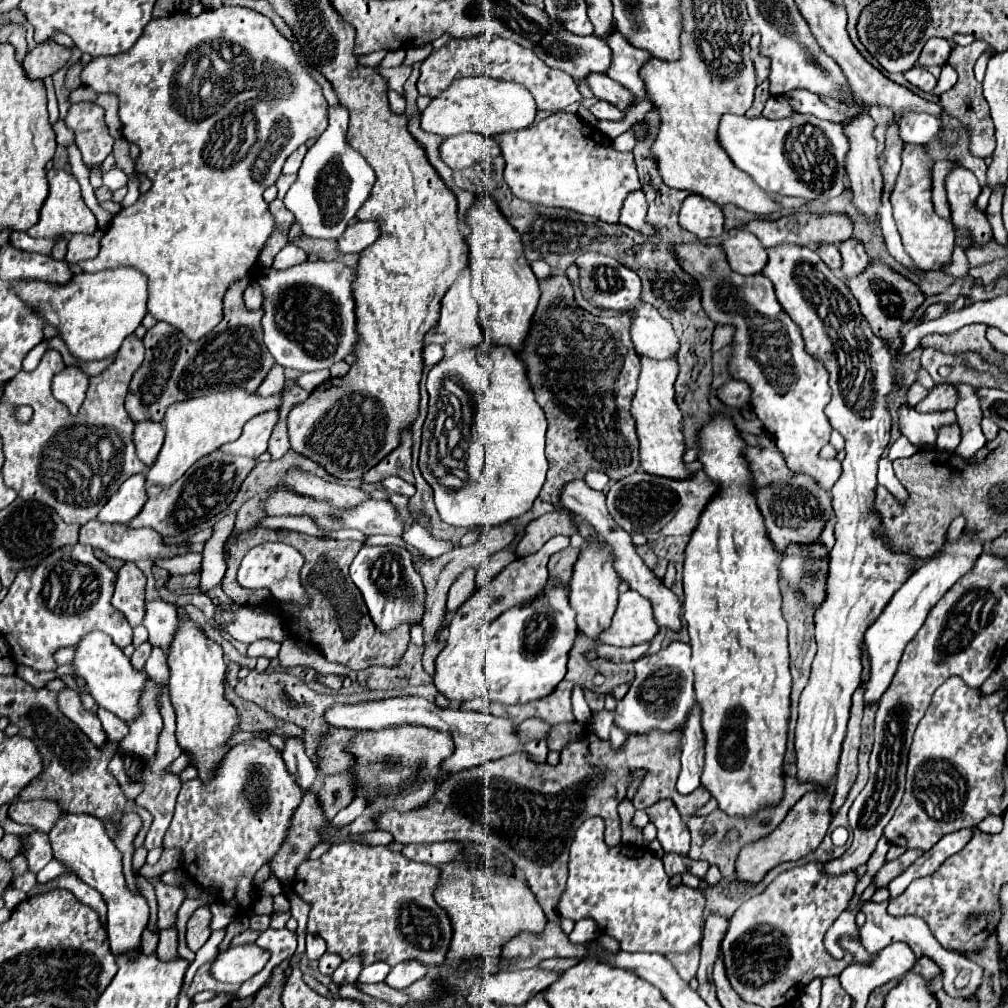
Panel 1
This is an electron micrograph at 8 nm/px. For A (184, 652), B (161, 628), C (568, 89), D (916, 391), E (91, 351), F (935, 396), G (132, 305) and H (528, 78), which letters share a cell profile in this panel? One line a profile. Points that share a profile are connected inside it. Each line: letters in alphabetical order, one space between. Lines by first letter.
A
B
C H
D
E G
F

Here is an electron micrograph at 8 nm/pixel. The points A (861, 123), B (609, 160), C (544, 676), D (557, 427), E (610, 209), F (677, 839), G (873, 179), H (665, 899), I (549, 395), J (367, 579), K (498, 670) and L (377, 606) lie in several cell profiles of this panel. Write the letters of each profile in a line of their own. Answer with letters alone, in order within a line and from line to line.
A G
B E
C K
D I
F
H
J L

